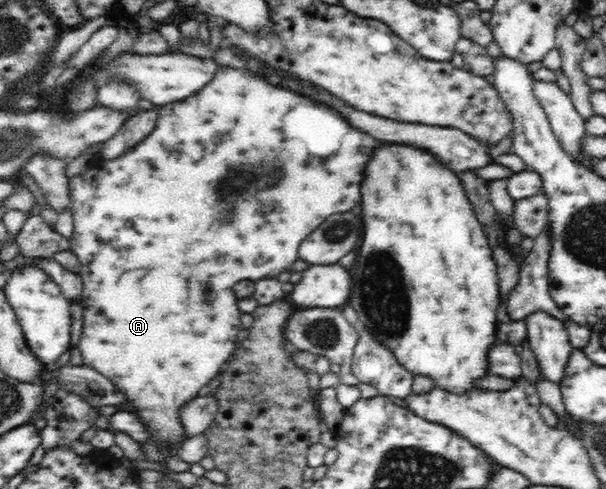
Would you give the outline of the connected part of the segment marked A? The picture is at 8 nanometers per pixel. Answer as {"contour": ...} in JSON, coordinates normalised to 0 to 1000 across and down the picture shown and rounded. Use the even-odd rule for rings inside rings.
{"contour":[[[365,135],[353,151],[353,160],[320,196],[297,209],[266,215],[261,227],[257,260],[241,284],[188,327],[167,331],[155,325],[142,352],[114,366],[119,403],[116,427],[122,460],[120,481],[114,489],[117,495],[114,511],[134,538],[130,562],[137,573],[137,591],[132,618],[139,634],[137,671],[127,710],[135,724],[137,744],[175,769],[195,798],[201,800],[208,824],[219,834],[216,843],[234,857],[234,869],[248,890],[241,904],[229,908],[234,926],[241,926],[241,941],[274,951],[272,941],[281,930],[292,935],[292,920],[309,896],[295,857],[295,834],[327,810],[330,796],[340,793],[343,781],[365,763],[365,751],[381,734],[389,716],[389,683],[398,673],[398,650],[383,585],[396,573],[455,569],[462,556],[469,556],[492,532],[492,507],[498,493],[505,491],[505,483],[515,479],[538,446],[550,438],[574,434],[594,417],[597,409],[594,380],[604,348],[601,339],[611,327],[611,315],[617,311],[624,288],[579,258],[568,235],[551,219],[512,198],[492,196],[488,188],[479,184],[465,184],[436,157],[429,157],[426,149],[376,135]],[[452,348],[462,348],[459,372],[449,368]],[[221,552],[228,552],[228,569],[221,569],[224,579],[198,581],[201,564],[205,560],[215,564]]]}

